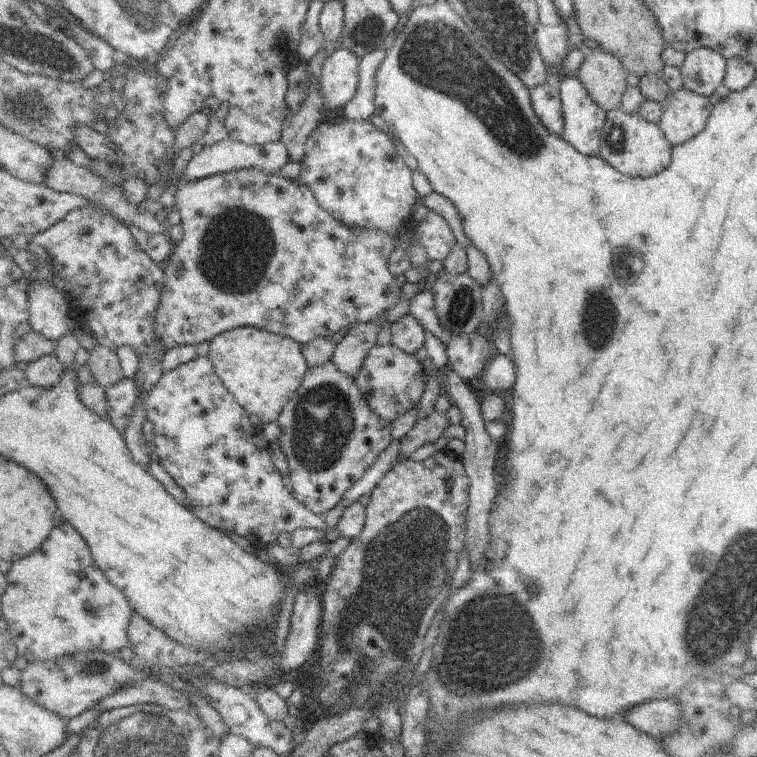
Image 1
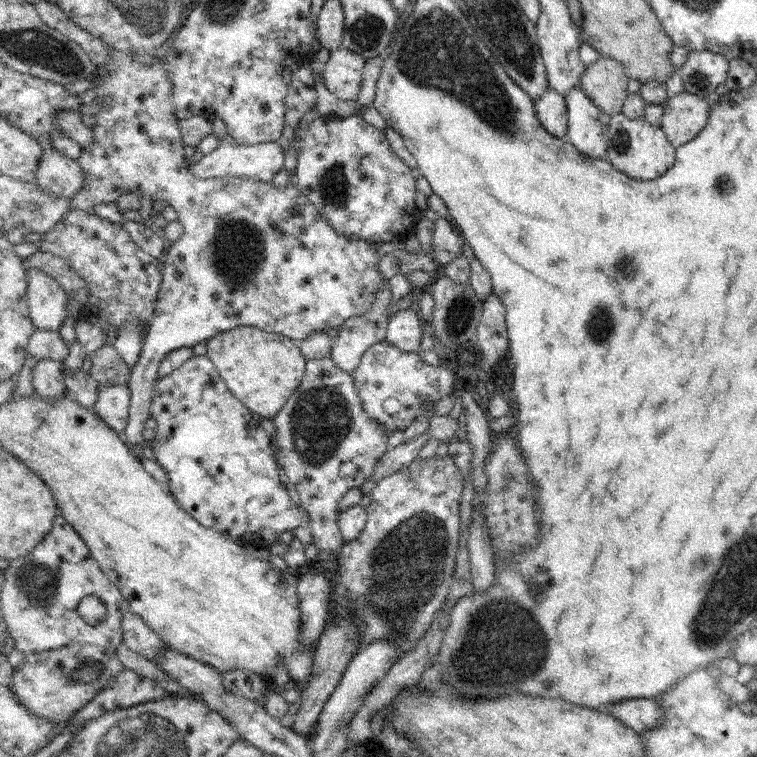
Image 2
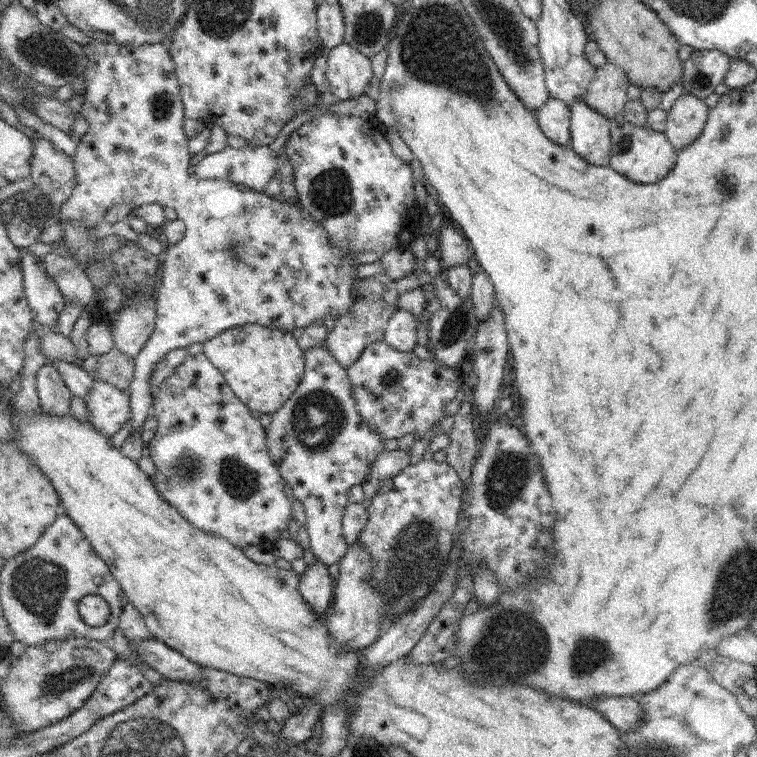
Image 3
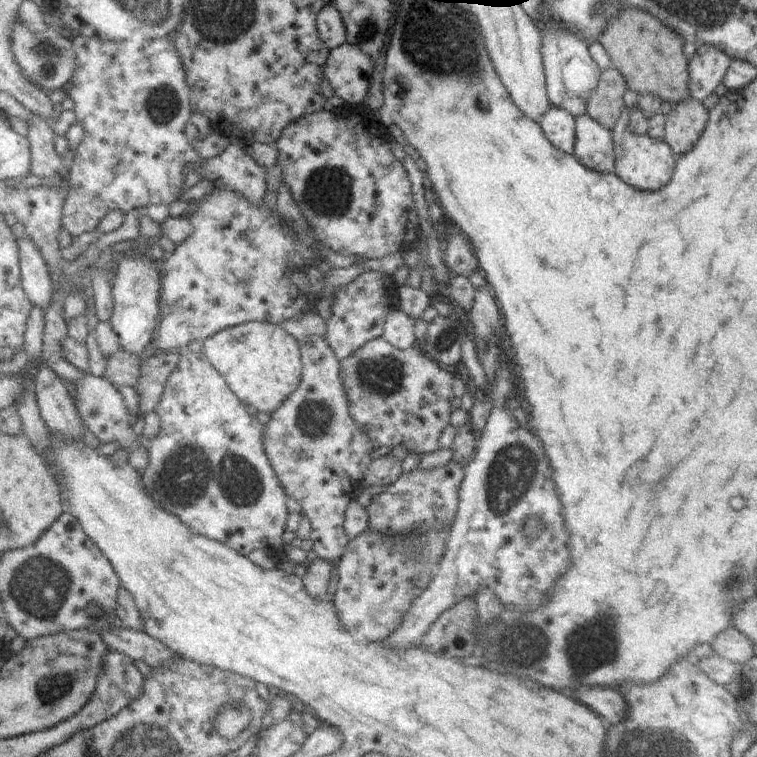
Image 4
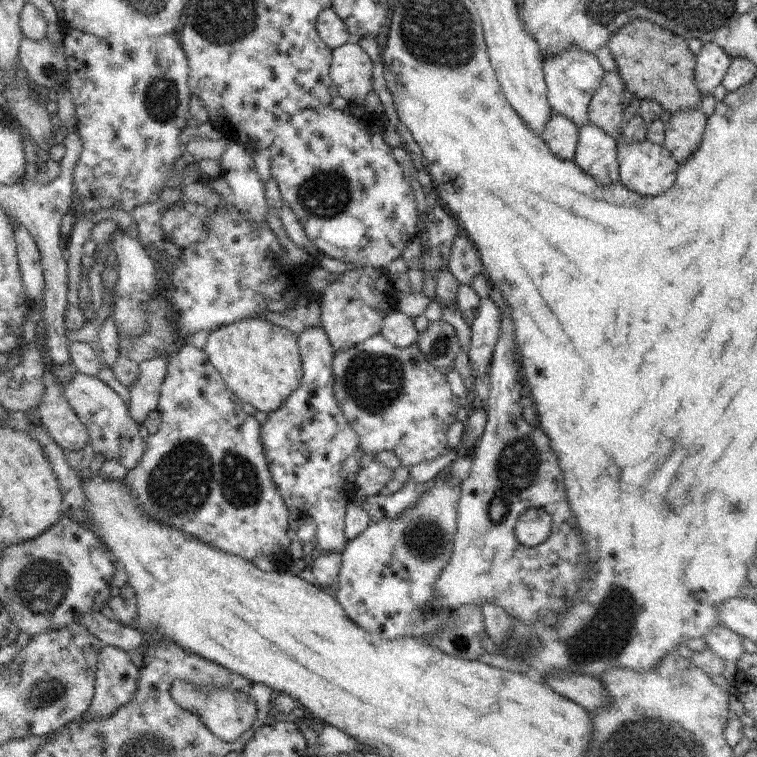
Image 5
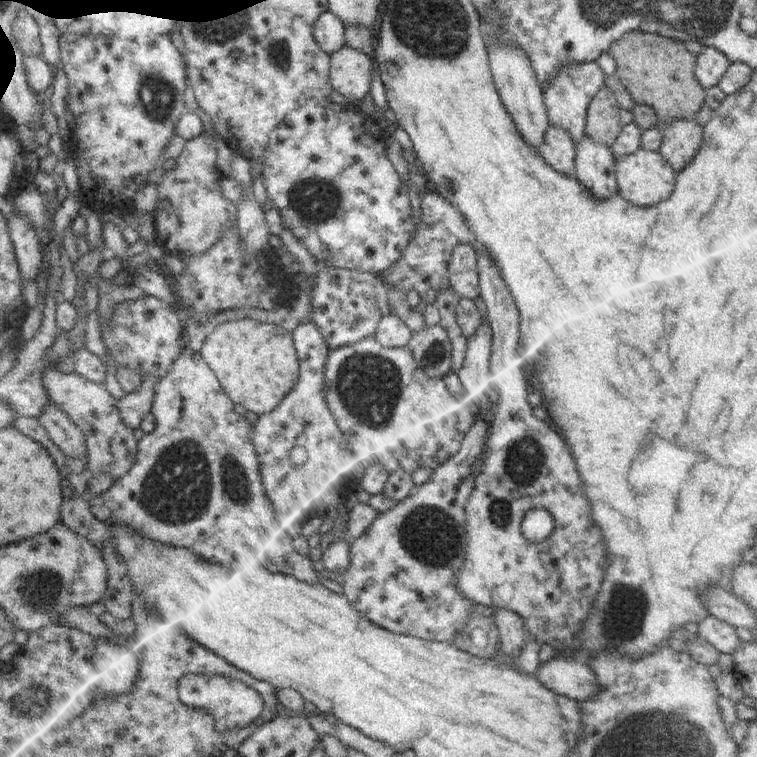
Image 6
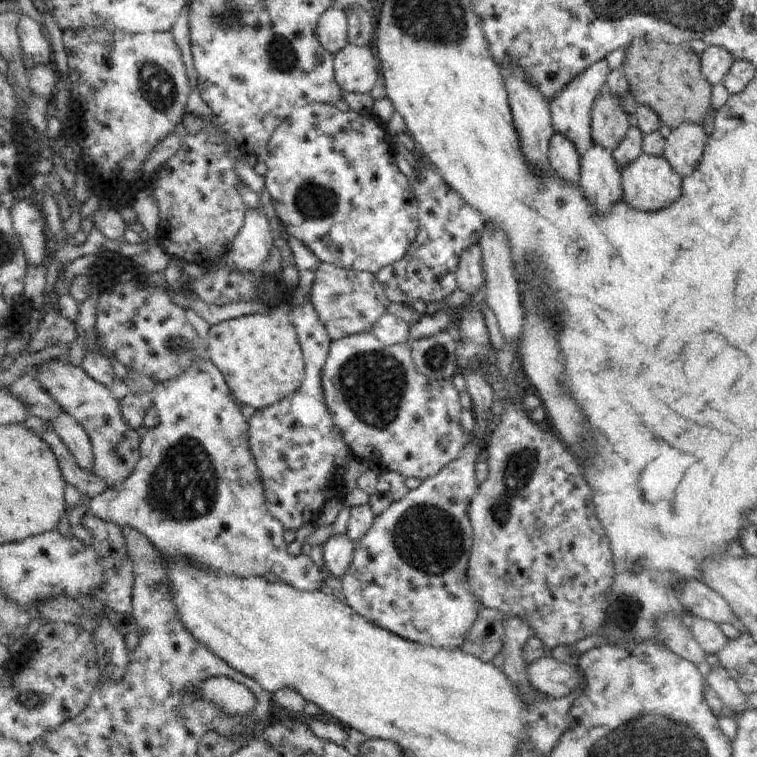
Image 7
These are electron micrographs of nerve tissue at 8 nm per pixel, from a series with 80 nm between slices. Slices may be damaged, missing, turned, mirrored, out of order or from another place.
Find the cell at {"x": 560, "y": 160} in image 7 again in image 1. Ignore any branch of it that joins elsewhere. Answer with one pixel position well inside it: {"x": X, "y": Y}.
{"x": 547, "y": 99}

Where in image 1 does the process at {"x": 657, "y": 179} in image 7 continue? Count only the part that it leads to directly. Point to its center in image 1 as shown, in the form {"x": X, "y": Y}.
{"x": 638, "y": 148}

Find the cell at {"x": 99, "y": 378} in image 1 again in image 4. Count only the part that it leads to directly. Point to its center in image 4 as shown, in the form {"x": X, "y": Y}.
{"x": 124, "y": 369}

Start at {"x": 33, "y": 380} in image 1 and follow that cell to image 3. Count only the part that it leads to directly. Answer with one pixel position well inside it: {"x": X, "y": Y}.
{"x": 55, "y": 394}

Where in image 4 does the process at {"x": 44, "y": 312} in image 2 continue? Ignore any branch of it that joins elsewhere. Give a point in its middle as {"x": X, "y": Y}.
{"x": 37, "y": 282}

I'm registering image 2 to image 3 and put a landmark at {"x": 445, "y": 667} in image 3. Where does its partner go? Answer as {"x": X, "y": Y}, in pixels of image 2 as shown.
{"x": 445, "y": 667}

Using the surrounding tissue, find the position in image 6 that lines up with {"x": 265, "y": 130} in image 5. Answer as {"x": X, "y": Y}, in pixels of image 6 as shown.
{"x": 261, "y": 133}

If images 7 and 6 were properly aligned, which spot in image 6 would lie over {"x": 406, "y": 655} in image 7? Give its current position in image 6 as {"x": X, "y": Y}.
{"x": 410, "y": 652}

